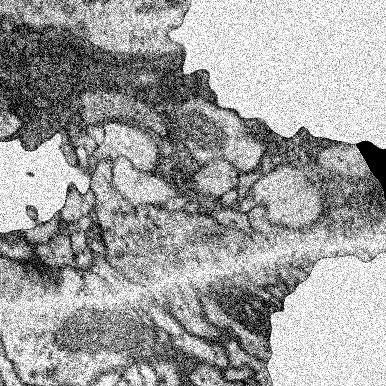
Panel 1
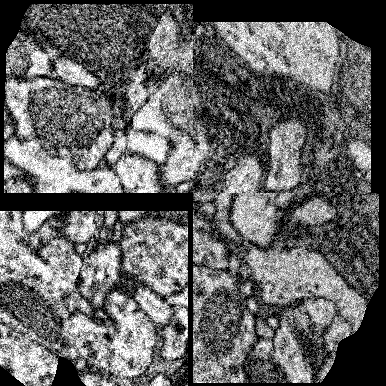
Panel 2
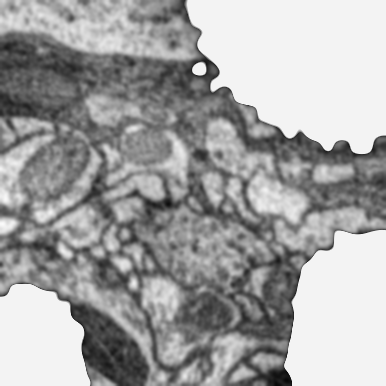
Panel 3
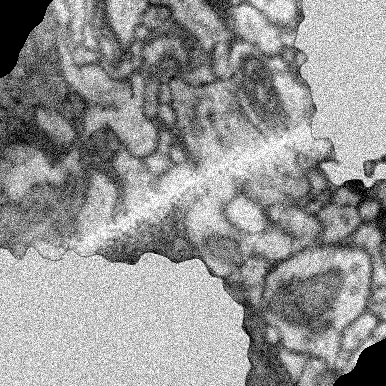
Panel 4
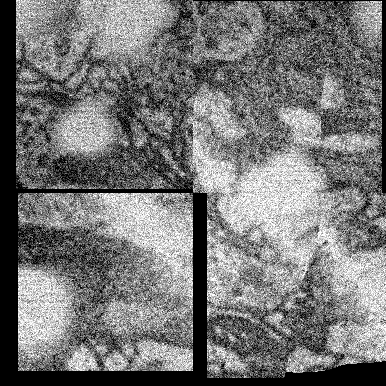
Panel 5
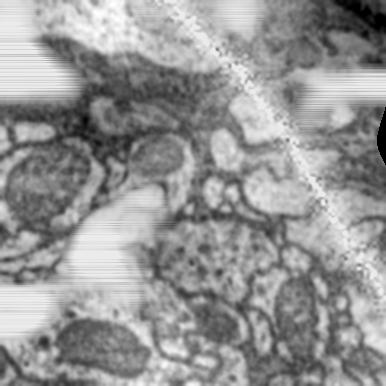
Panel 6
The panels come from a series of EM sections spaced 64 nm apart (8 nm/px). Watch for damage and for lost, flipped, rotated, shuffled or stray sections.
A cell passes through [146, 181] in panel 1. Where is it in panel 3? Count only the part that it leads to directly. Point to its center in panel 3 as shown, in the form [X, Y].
[150, 186]

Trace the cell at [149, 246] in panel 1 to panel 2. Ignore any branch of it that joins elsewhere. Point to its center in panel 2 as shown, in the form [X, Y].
[165, 254]

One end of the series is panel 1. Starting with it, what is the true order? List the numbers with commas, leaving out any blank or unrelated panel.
1, 5, 4, 3, 6, 2

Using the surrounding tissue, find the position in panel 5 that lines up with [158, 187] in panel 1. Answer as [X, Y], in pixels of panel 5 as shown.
[183, 13]

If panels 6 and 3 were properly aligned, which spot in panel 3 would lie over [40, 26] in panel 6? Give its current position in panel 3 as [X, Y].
[8, 25]

